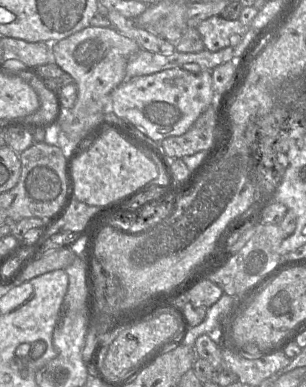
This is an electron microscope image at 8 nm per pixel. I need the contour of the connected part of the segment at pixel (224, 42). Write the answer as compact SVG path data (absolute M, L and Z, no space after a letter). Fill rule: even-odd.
M212 16L198 24L197 30L205 49L216 52L230 46L230 37L234 34L244 36L248 27L239 20L226 20L221 16Z

